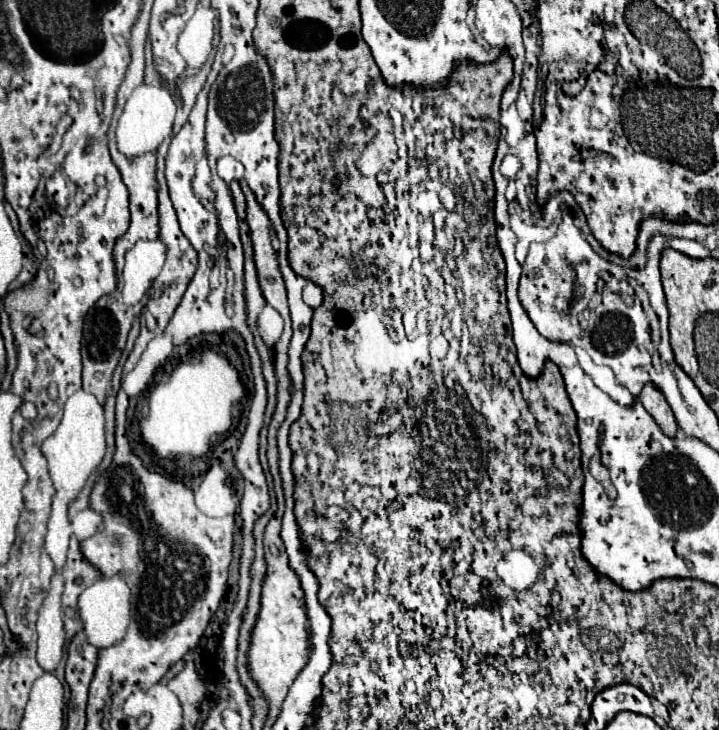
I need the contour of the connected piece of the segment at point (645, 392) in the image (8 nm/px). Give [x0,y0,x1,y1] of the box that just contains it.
[640,383,678,437]

